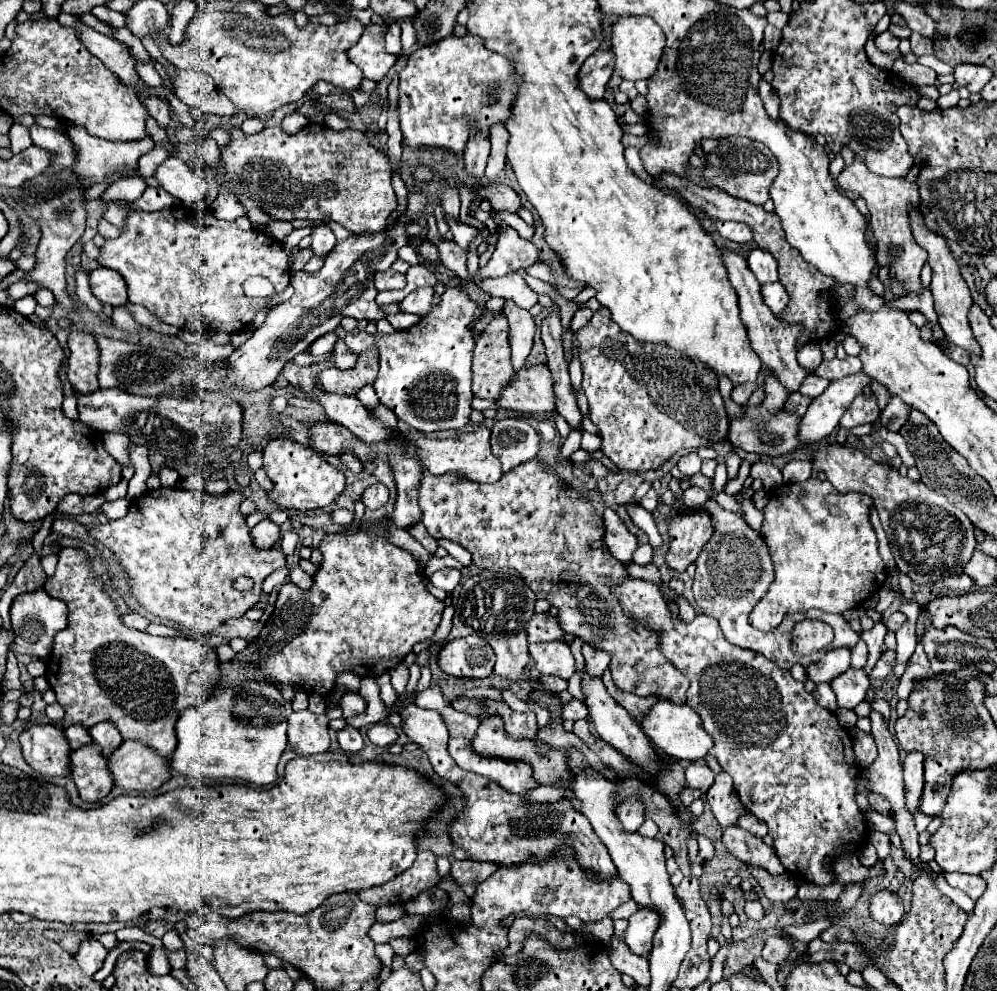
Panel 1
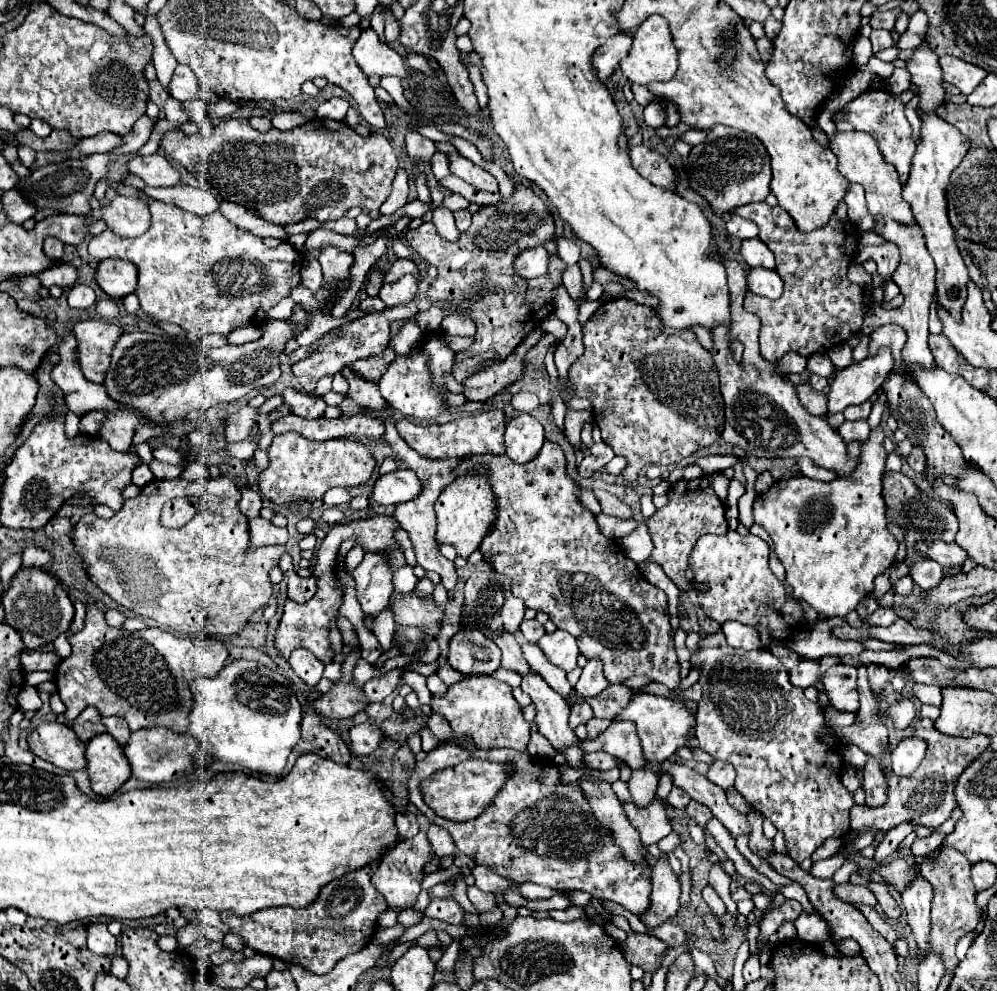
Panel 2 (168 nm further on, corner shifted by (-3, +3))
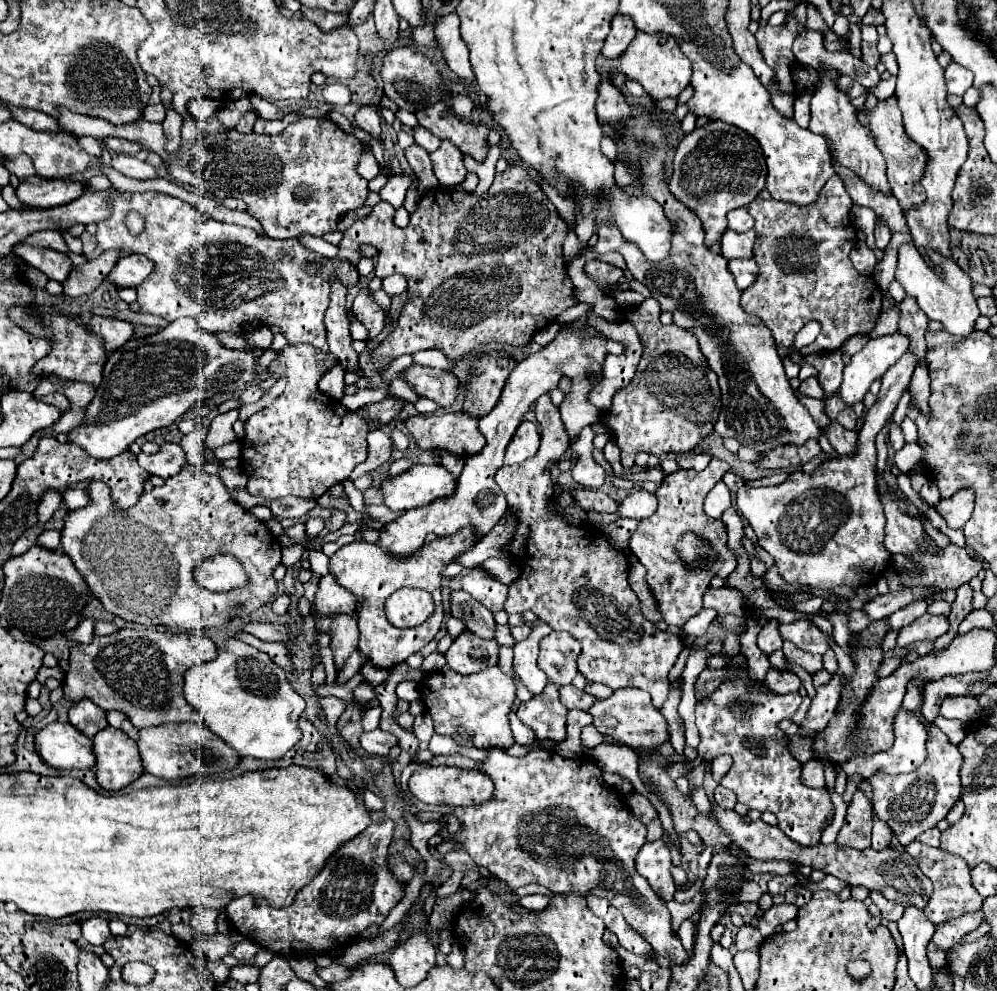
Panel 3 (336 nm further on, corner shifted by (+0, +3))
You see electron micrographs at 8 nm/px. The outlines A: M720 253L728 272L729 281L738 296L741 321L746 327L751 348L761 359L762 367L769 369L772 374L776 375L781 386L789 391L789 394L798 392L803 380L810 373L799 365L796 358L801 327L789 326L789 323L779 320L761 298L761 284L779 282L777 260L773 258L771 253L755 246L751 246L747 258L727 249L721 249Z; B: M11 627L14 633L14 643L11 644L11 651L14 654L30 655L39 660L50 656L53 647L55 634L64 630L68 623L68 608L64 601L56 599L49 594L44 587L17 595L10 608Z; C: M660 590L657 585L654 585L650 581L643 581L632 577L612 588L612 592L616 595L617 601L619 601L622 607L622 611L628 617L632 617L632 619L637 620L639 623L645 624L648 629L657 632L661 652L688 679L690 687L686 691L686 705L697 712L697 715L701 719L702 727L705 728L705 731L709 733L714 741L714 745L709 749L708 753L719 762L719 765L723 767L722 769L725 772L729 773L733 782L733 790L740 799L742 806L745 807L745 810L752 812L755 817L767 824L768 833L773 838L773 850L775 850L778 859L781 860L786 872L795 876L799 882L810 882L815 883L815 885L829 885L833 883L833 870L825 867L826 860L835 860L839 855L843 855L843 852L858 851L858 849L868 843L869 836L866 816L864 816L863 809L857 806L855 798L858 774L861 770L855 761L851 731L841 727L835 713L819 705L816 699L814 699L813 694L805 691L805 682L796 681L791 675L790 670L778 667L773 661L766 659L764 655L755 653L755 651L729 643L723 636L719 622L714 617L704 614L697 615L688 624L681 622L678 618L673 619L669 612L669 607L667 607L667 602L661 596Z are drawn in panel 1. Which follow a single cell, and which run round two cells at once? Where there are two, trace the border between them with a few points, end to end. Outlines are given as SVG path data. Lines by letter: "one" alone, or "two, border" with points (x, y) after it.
A: two, border (746, 258), (745, 262), (748, 269), (760, 284)
B: one
C: one

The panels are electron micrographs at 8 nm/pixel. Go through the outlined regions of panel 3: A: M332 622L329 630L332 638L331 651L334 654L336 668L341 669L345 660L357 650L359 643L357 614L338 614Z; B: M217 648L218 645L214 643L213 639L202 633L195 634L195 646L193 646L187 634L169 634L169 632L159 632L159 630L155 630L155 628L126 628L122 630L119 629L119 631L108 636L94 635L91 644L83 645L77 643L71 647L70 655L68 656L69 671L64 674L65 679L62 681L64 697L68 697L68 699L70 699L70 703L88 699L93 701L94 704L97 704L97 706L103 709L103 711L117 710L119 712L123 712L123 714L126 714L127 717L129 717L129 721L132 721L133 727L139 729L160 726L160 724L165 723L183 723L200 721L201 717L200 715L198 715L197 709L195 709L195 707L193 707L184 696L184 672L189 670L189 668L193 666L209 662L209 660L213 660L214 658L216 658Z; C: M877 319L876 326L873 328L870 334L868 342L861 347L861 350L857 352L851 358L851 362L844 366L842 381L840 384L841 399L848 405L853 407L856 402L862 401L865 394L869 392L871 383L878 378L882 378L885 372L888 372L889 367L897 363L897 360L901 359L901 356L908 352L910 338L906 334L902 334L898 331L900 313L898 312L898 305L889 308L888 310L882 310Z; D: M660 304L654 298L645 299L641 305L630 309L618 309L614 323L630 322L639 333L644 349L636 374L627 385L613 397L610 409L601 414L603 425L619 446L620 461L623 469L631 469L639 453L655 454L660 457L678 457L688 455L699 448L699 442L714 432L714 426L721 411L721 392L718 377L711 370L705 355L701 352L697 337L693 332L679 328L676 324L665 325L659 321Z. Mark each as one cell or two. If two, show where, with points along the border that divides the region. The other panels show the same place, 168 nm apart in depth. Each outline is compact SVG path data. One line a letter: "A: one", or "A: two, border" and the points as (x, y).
A: one
B: one
C: two, border (898, 331), (884, 335), (870, 338)
D: one

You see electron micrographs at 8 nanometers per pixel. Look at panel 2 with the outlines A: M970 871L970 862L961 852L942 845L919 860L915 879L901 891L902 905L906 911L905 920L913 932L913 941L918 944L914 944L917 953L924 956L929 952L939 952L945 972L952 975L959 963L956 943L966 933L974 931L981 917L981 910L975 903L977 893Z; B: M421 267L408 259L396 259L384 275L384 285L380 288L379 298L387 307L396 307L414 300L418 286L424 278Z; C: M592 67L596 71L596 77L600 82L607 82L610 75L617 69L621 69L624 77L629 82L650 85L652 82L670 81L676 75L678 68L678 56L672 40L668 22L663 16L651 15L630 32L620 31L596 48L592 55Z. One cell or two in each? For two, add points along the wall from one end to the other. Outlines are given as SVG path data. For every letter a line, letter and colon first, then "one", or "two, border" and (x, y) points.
A: two, border (918, 867), (921, 875), (933, 889), (930, 903), (930, 928), (926, 946), (927, 952)
B: two, border (421, 275), (417, 273), (404, 273), (397, 280), (384, 283)
C: two, border (631, 33), (632, 40), (629, 49), (619, 62), (619, 68)

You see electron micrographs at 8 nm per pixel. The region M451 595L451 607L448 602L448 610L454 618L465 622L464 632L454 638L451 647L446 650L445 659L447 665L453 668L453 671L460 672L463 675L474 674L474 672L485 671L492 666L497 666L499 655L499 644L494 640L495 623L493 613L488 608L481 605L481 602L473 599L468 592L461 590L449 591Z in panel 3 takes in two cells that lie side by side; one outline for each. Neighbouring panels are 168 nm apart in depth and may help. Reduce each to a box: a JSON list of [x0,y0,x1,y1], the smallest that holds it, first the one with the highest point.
[[448,589,496,639],[445,629,499,674]]

